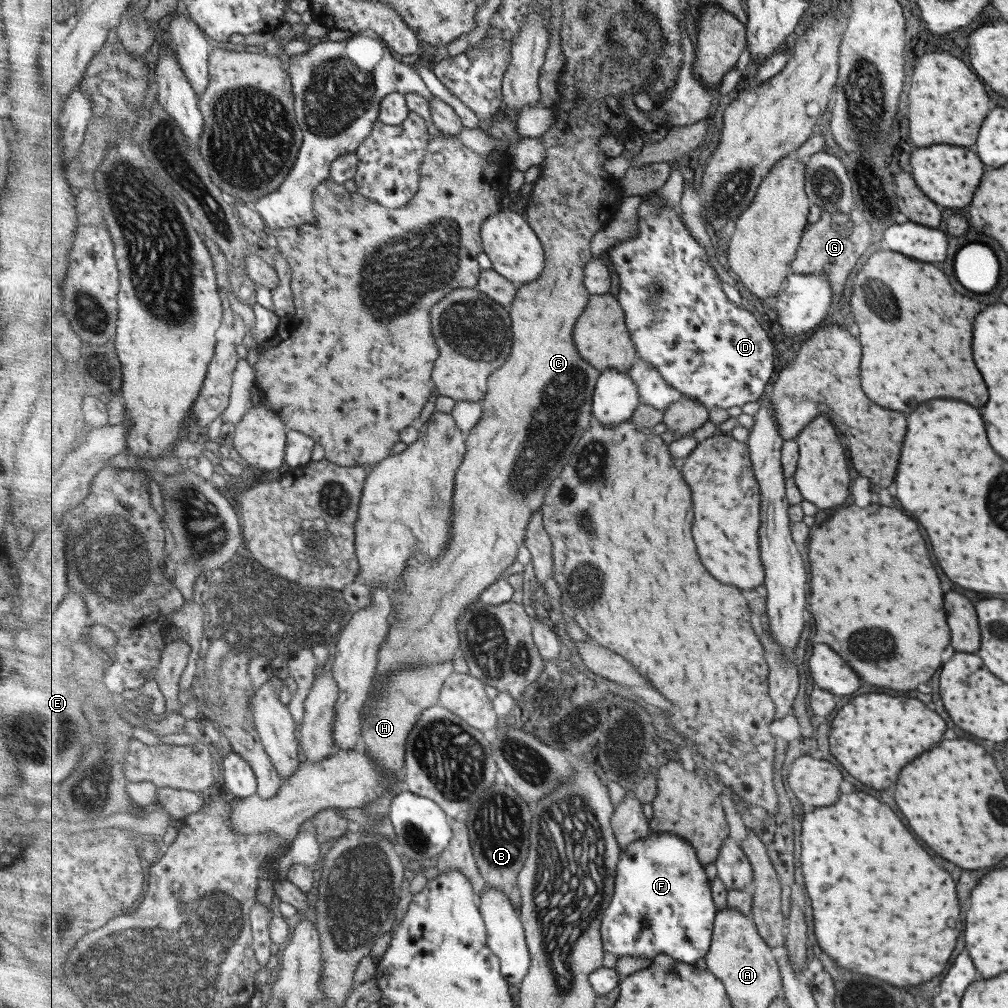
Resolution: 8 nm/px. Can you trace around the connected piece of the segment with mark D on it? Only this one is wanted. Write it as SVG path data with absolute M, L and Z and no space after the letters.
M659 190L641 196L643 203L639 209L639 235L635 239L625 240L609 249L611 263L615 273L619 277L619 292L617 298L623 310L626 312L626 321L632 334L632 339L637 345L638 353L647 362L653 363L662 374L662 377L669 382L672 387L679 389L685 396L685 400L700 400L708 410L713 406L721 408L731 408L731 406L743 406L747 402L757 402L763 394L768 394L767 384L775 372L775 360L773 360L773 342L765 328L759 324L759 320L749 312L749 308L735 306L727 294L721 288L723 278L720 278L719 270L716 270L715 263L709 258L708 251L693 237L693 232L689 231L688 224L685 224L682 207L673 207L673 204L665 203L665 199L659 197Z

